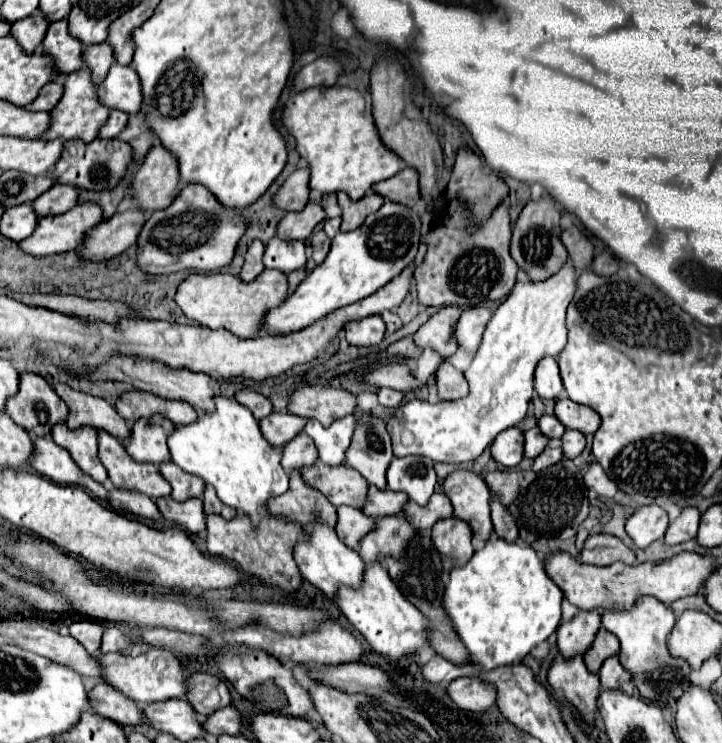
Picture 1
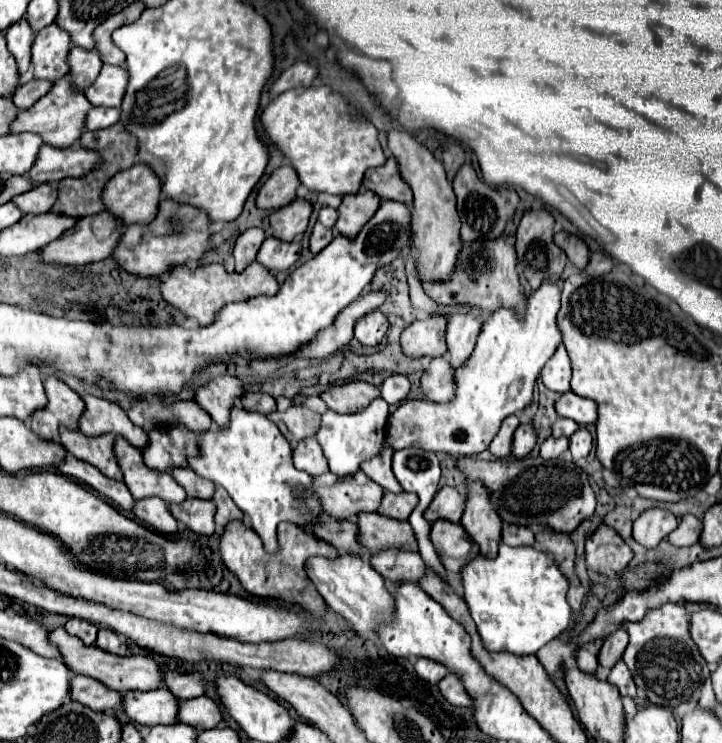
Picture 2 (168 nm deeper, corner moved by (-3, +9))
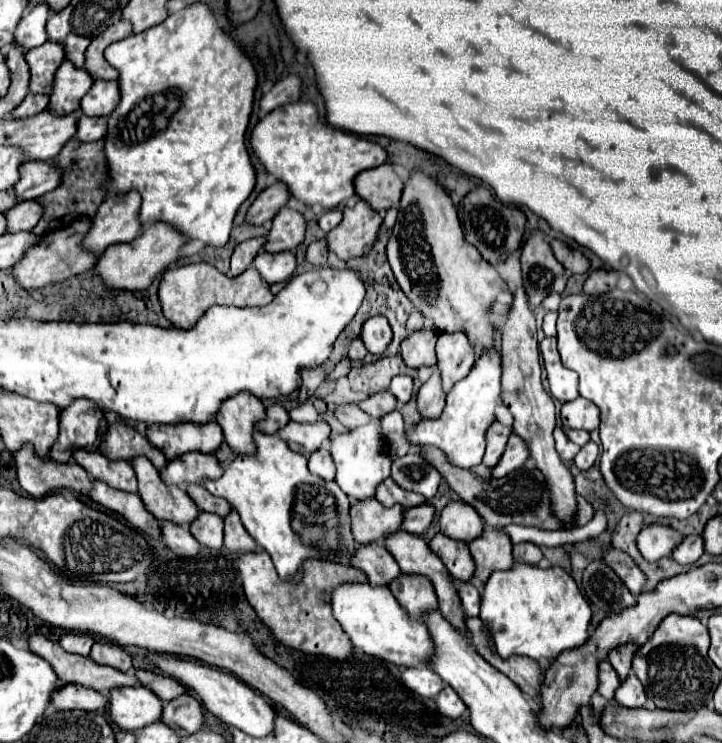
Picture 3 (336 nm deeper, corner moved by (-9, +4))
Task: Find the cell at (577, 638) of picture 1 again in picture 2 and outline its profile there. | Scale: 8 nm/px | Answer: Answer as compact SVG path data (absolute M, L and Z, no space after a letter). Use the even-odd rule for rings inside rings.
M596 639L588 645L582 645L576 653L576 663L580 667L580 671L584 673L590 673L590 675L596 675L598 673L598 651L602 647L602 639Z

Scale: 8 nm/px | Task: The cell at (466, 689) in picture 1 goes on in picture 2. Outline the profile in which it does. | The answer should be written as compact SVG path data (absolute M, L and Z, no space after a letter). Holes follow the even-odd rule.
M446 675L438 683L438 689L450 705L456 705L456 707L470 707L472 705L472 699L468 697L462 681L456 675Z

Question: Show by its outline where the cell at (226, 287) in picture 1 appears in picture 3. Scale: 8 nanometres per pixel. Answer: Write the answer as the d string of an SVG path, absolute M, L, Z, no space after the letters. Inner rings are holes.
M188 264L180 268L168 268L162 276L158 298L162 304L164 316L178 328L190 330L204 312L214 304L226 304L226 306L266 306L274 300L274 294L270 292L270 286L264 284L262 276L254 266L250 266L246 272L242 272L236 278L228 278L226 274L218 272L212 264Z

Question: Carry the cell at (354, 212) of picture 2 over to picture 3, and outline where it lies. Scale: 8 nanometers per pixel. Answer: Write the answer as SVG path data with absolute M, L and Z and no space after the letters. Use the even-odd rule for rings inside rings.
M358 200L354 208L344 208L344 220L330 230L328 248L340 258L350 260L364 254L364 248L372 244L382 226L382 218L364 200Z

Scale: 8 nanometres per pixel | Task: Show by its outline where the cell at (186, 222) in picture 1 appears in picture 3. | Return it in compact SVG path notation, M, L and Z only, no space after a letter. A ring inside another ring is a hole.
M154 222L144 228L144 232L128 244L114 244L106 248L104 254L100 254L96 272L110 284L112 288L122 290L146 290L158 274L162 274L172 262L180 258L180 248L186 244L186 236L178 232L174 226L166 222Z

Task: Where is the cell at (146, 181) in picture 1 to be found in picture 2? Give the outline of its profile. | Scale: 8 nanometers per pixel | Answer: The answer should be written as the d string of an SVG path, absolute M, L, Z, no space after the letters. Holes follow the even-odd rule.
M136 163L128 171L120 171L120 175L114 175L114 179L108 181L108 187L104 187L104 205L108 213L120 219L124 225L132 223L144 225L152 221L158 209L158 199L160 199L160 181L154 175L154 171L144 163Z

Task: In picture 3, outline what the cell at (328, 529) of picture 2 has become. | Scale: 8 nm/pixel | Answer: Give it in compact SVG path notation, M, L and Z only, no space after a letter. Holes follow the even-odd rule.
M378 542L360 544L354 550L350 564L354 568L366 572L370 584L388 584L400 572L400 568L394 562L394 558L390 556L390 552Z

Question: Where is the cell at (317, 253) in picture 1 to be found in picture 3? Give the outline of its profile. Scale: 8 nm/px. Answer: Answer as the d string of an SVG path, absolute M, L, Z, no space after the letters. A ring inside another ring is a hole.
M326 238L312 242L306 250L306 260L314 266L324 266L326 264L326 256L328 256L328 246L326 246Z

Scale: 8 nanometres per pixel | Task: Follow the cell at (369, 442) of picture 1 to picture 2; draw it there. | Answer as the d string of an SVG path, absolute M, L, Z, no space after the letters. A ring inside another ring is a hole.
M384 443L384 451L376 457L376 459L370 459L366 463L362 463L362 471L374 481L378 483L382 489L386 491L392 491L392 493L402 493L404 489L400 487L400 483L396 483L396 477L392 475L392 447L388 443Z

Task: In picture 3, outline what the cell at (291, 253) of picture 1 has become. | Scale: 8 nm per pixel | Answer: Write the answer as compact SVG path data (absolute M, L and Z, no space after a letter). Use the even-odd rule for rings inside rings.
M260 252L254 260L254 266L268 284L276 284L292 278L296 270L296 256L292 252Z

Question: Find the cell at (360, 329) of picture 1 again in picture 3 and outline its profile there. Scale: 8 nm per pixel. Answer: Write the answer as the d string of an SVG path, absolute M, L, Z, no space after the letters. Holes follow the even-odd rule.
M374 316L366 320L360 332L360 338L370 354L382 354L392 340L392 330L388 320L384 316Z

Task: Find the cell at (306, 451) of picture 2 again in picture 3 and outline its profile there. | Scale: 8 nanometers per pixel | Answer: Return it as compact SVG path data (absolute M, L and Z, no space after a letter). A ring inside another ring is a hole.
M318 448L308 456L308 470L322 480L334 480L334 464L330 460L330 452L326 448Z

